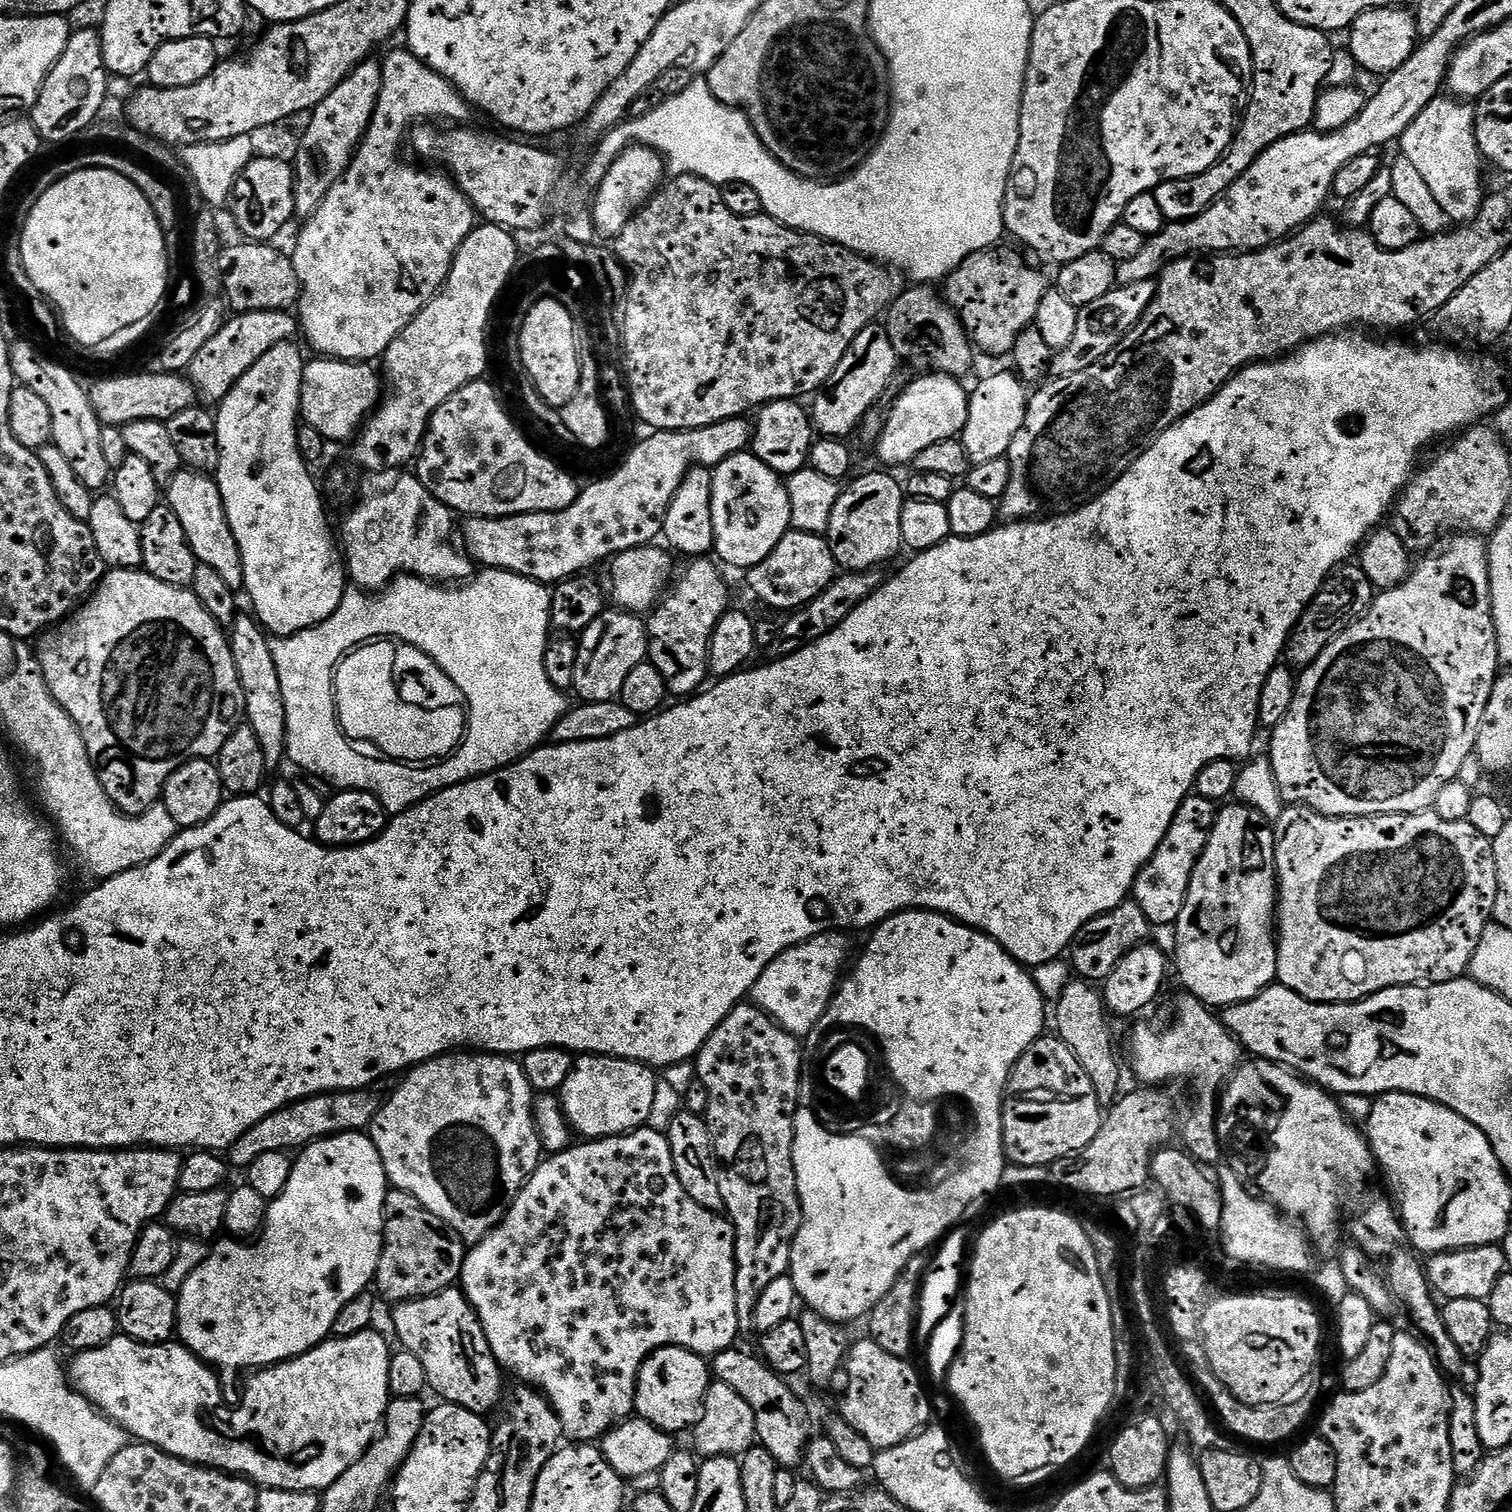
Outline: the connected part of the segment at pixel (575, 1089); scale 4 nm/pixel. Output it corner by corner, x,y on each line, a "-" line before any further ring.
584,1054
573,1063
570,1078
566,1078
566,1082
560,1087
560,1105
564,1107
564,1116
577,1137
604,1140
608,1136
625,1136
627,1132
635,1132
636,1129
647,1125
654,1103
657,1079
657,1073
647,1064
620,1060
616,1056

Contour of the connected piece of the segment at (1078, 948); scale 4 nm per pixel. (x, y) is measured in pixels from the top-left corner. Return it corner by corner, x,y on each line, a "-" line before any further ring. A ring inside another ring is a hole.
1134,902
1119,904
1114,910
1095,916
1090,923
1082,926
1082,930
1072,940
1070,963
1073,973
1089,982
1103,982
1114,970
1114,966
1118,966
1118,962
1130,954
1130,950
1149,939
1148,931
1150,925
1146,914
1142,914

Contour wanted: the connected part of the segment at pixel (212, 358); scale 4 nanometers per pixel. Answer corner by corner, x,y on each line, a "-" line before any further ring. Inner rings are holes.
242,312
224,321
222,330
194,354
194,362
186,369
186,375
196,389
196,395
205,405
216,406
230,394
230,390
276,344
292,340
298,332
298,320
287,312

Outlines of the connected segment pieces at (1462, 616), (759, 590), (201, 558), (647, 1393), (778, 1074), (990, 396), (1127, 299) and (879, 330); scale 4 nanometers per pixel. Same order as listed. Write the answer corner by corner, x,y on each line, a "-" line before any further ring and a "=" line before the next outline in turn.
1456,534
1451,537
1448,549
1441,556
1428,554
1424,560
1415,565
1408,574
1408,579
1396,588
1383,589
1373,599
1367,614
1357,620
1314,662
1299,673
1296,682
1294,702
1286,710
1286,718
1281,724
1271,729
1272,745
1266,752
1272,762
1274,778
1278,778
1278,790
1288,804
1305,804
1308,808
1318,810
1323,816
1381,816
1391,812
1426,812
1438,798
1438,790
1446,782
1457,779
1464,768
1464,763
1476,751
1478,726
1486,710
1486,702
1496,685
1496,678
1501,671
1500,651
1496,641
1496,627
1492,617
1492,591
1490,590
1490,570
1488,569
1488,546
1481,537
1475,534
=
789,530
758,566
747,569
746,588
766,607
788,614
818,599
837,575
838,567
823,535
=
181,470
166,486
166,504
178,514
186,529
190,550
194,550
197,561
211,566
226,582
226,586
240,590
244,587
244,567
234,530
226,518
220,488
211,475
191,470
=
660,1348
640,1367
635,1415
669,1434
695,1429
704,1413
704,1399
713,1380
709,1361
697,1352
688,1348
=
741,1002
732,1007
730,1014
726,1014
724,1021
714,1030
714,1034
710,1034
710,1038
706,1038
706,1042
694,1057
695,1064
695,1075
698,1077
699,1084
706,1086
706,1094
708,1095
706,1119
708,1129
712,1135
712,1149
716,1152
718,1190
722,1194
723,1211
726,1213
726,1219
732,1223
732,1229
736,1231
736,1301
738,1302
738,1322
740,1323
741,1333
747,1334
747,1332
751,1333
753,1331
754,1306
758,1302
762,1290
766,1290
766,1286
770,1286
770,1282
774,1282
774,1278
778,1278
782,1274
782,1268
780,1268
780,1247
783,1244
785,1247
786,1244
786,1236
784,1240
784,1227
788,1224
788,1203
791,1200
793,1203
797,1199
796,1171
794,1170
792,1151
794,1150
794,1130
796,1129
796,1107
800,1101
800,1072
804,1068
804,1050
801,1041
797,1037
791,1036
781,1024
770,1019
761,1008
756,1007
751,1002
=
1012,370
996,372
993,376
978,381
976,389
971,389
968,397
968,417
962,433
962,443
968,454
969,465
994,462
994,458
1007,456
1018,430
1022,430
1029,395
1025,381
=
1156,280
1134,282
1130,286
1117,286
1110,290
1110,294
1098,298
1098,302
1090,302
1090,306
1079,309
1073,340
1053,355
1051,375
1058,377
1078,374
1078,370
1086,370
1086,366
1094,366
1094,362
1110,354
1110,350
1114,350
1114,346
1118,346
1124,335
1140,321
1154,298
1156,286
=
883,323
866,326
858,338
846,350
842,362
828,379
826,387
815,393
811,401
810,419
820,436
848,438
852,431
859,429
864,417
877,407
876,403
884,396
884,391
896,376
898,357
894,346
890,346
890,334
886,334

